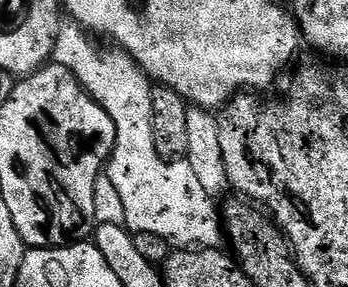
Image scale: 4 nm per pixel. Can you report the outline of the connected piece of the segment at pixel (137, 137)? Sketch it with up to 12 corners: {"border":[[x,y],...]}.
{"border":[[60,27],[54,63],[113,118],[105,175],[132,233],[218,249],[199,174],[154,149],[152,81]]}

